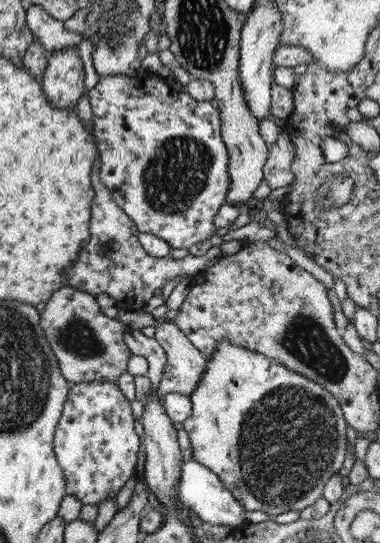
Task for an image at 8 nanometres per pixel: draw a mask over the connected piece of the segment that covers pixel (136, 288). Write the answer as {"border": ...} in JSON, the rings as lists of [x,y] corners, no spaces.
{"border":[[[97,151],[97,160],[95,160],[95,163],[93,164],[93,170],[91,173],[91,185],[92,185],[92,188],[94,189],[94,196],[93,196],[92,202],[90,203],[90,208],[89,208],[90,209],[90,220],[88,225],[89,236],[85,246],[80,250],[78,257],[76,258],[76,261],[70,266],[70,269],[65,274],[65,278],[66,278],[65,282],[66,284],[71,286],[70,288],[79,289],[81,292],[86,292],[87,294],[94,295],[94,296],[100,293],[104,293],[108,295],[110,298],[114,299],[115,302],[124,302],[124,304],[126,304],[128,308],[132,308],[132,310],[136,310],[136,308],[142,309],[142,306],[144,307],[147,304],[146,300],[149,300],[150,298],[152,298],[152,296],[154,296],[154,290],[156,290],[157,288],[158,290],[162,289],[162,286],[166,284],[167,280],[172,280],[172,278],[176,278],[180,275],[187,275],[192,277],[196,273],[210,268],[210,266],[214,265],[217,262],[218,257],[220,257],[221,255],[221,251],[219,250],[218,246],[216,247],[212,246],[210,249],[207,250],[204,256],[188,255],[185,258],[182,258],[181,260],[174,260],[174,258],[167,258],[167,257],[152,258],[152,256],[148,256],[148,254],[144,252],[142,248],[140,248],[140,244],[138,244],[138,240],[137,240],[138,233],[135,232],[134,223],[126,216],[126,214],[124,214],[124,211],[122,211],[121,208],[118,208],[118,205],[112,200],[110,191],[105,188],[105,186],[101,183],[101,180],[97,176],[99,172],[99,168],[100,168],[100,161],[98,159],[98,151]]]}

